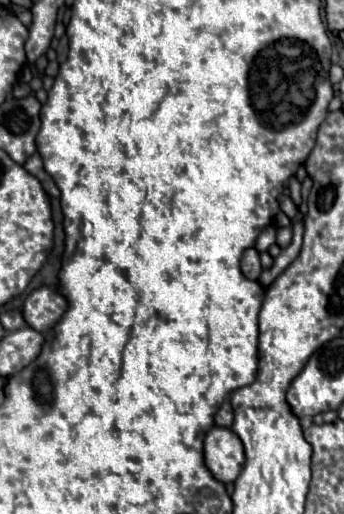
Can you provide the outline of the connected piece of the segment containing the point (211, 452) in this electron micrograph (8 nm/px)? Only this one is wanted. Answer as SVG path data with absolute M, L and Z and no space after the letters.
M212 427L204 439L206 467L222 483L232 483L244 467L244 445L228 427Z

